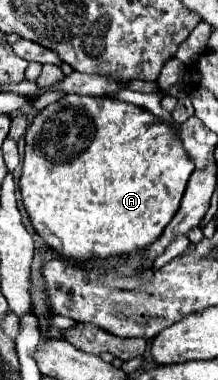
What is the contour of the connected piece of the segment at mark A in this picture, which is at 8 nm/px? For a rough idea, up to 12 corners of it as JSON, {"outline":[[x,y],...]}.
{"outline":[[66,94],[20,194],[76,262],[154,244],[194,162],[178,130]]}

